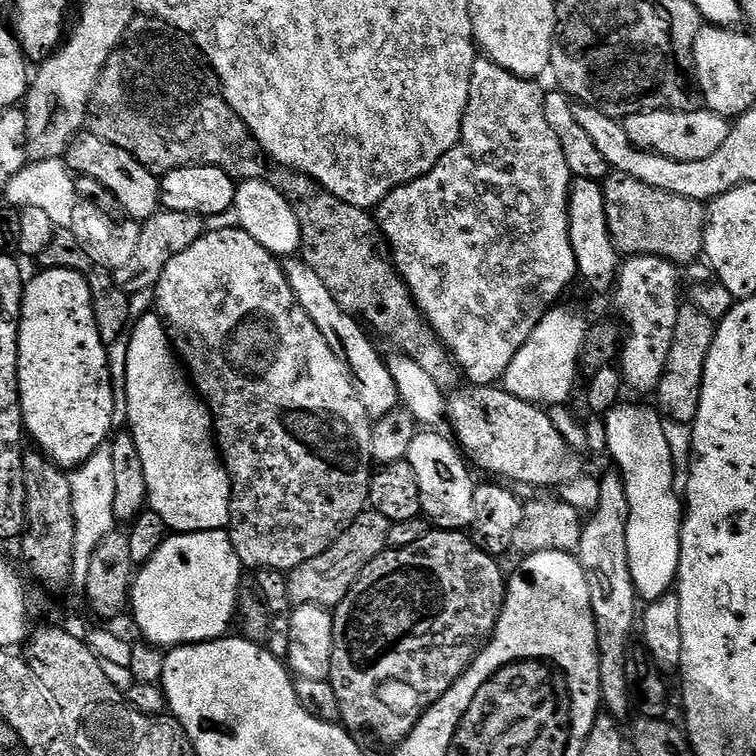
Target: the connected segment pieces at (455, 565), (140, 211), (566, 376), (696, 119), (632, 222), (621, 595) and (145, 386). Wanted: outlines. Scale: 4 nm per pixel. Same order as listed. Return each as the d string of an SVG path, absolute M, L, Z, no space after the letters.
M430 530L421 540L414 542L414 546L405 548L388 548L380 556L367 564L362 574L354 582L350 594L342 598L342 602L334 609L332 621L334 622L334 658L330 662L328 679L334 686L334 694L338 694L340 707L340 720L343 727L353 733L360 731L373 732L384 744L395 746L401 744L414 730L416 721L423 716L424 711L434 702L438 702L458 682L461 674L468 669L480 649L492 639L492 632L504 608L504 594L506 591L506 572L499 568L497 557L487 556L481 548L477 548L471 535L460 530Z
M81 131L70 142L66 153L66 163L77 177L89 176L97 180L106 191L129 212L131 219L143 222L152 217L160 207L160 180L157 173L147 168L140 160L136 160L126 150L118 146L110 146L110 142L102 142L93 132Z
M554 306L534 326L534 334L526 338L522 350L514 354L514 362L504 375L502 386L518 398L541 406L564 406L576 384L576 368L581 367L580 354L587 336L589 321L584 321L568 308Z
M697 110L694 112L639 112L633 116L623 117L626 134L634 147L644 152L654 152L657 156L674 158L682 162L694 162L698 158L710 158L718 146L726 142L730 124L725 117L716 112Z
M613 171L602 181L606 198L606 222L614 246L631 256L654 255L677 266L701 259L704 251L704 228L708 225L705 205L698 200L682 198L654 186L646 186L629 176Z
M601 475L599 481L601 490L598 506L587 517L582 530L582 542L578 542L574 555L586 574L586 586L590 586L590 606L594 610L594 626L598 634L600 699L607 715L624 722L629 719L628 711L631 713L634 708L634 701L628 691L626 662L628 649L638 628L638 597L626 550L626 526L630 506L623 476Z
M156 314L141 315L131 325L127 342L127 427L142 454L151 511L162 514L162 522L176 534L227 529L232 483L214 439L212 413L186 375L163 319Z

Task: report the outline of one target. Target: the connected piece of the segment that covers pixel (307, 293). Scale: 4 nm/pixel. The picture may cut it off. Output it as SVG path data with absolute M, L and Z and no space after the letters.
M288 258L283 261L283 265L298 302L306 310L306 314L310 314L314 326L322 330L322 338L330 342L330 350L334 350L334 354L338 354L338 358L342 358L344 365L352 371L352 380L356 383L358 398L362 398L362 406L366 406L373 421L378 421L384 415L399 409L401 402L398 386L394 386L394 378L388 369L388 361L383 355L380 357L379 350L372 345L373 337L366 331L365 325L357 317L342 310L338 302L334 302L334 294L326 290L322 278L318 278L318 274L310 270L310 266L304 259Z

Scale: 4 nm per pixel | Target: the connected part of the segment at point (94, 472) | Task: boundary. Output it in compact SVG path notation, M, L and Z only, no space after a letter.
M105 442L86 463L71 473L72 493L74 494L74 522L76 537L74 538L74 562L72 575L77 585L86 582L86 570L90 570L90 558L94 550L98 550L98 542L104 533L117 527L114 514L114 469L110 455L111 443Z

